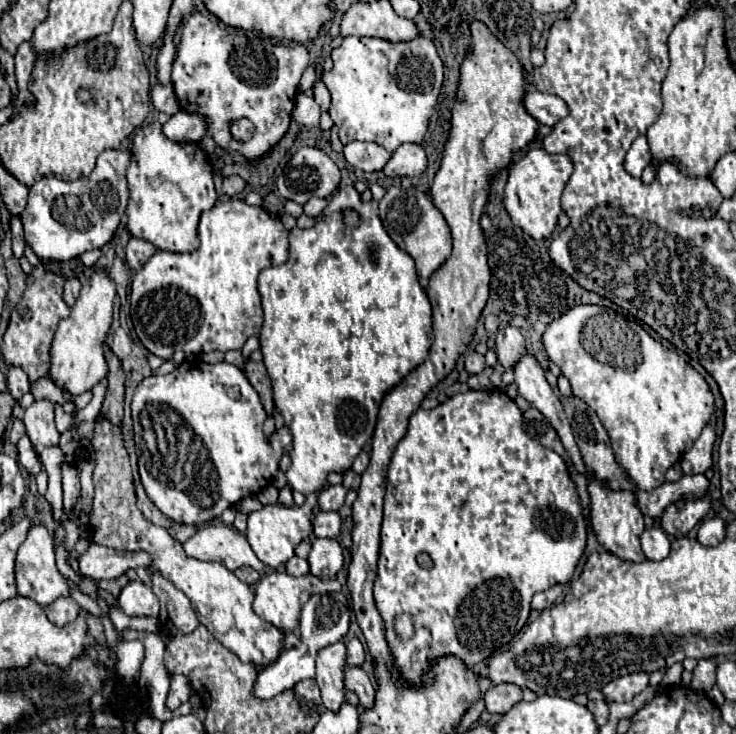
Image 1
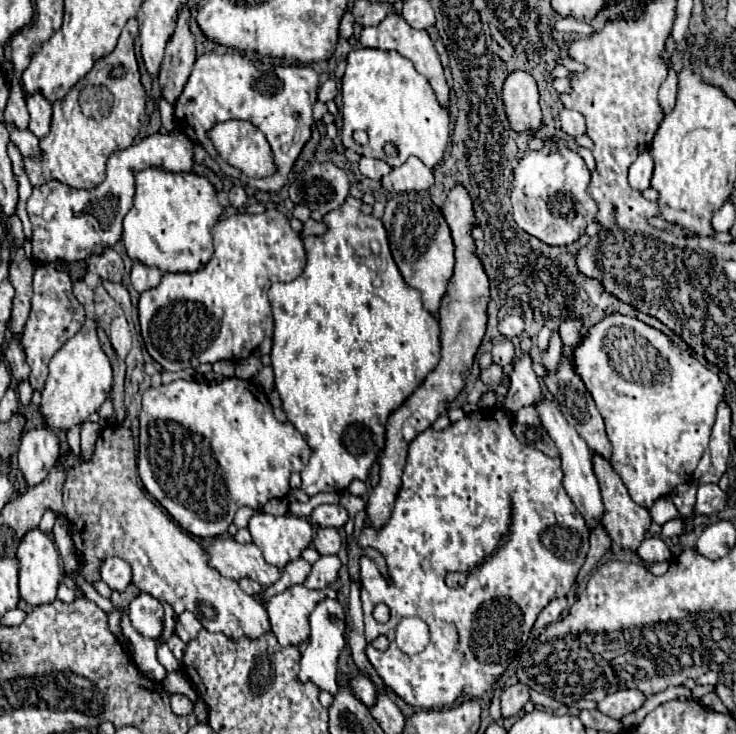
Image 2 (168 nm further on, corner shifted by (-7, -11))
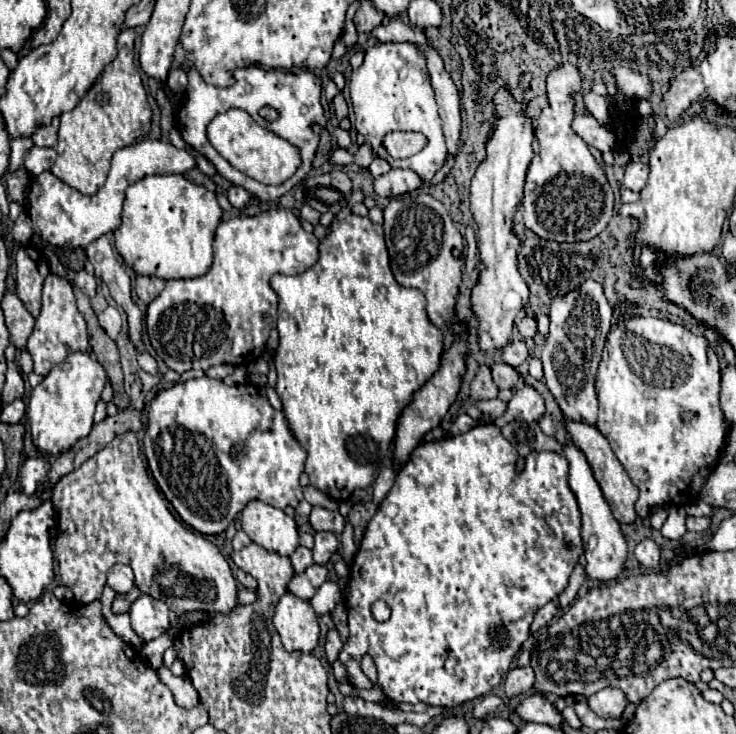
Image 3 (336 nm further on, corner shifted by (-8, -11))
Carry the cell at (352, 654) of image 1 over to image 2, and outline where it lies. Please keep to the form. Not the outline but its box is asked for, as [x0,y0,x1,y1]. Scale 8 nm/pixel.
[350,674,376,706]

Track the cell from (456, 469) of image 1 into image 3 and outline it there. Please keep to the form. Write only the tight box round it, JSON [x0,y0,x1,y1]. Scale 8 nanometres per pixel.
[339,424,583,708]

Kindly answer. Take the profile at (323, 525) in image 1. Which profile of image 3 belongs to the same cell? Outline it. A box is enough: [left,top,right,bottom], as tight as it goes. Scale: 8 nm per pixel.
[313,532,339,564]

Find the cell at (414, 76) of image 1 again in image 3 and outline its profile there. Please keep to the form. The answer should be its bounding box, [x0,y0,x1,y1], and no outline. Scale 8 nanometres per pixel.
[351,42,447,182]

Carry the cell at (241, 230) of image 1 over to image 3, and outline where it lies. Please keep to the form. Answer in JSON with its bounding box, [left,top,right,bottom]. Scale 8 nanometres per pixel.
[145,208,319,374]

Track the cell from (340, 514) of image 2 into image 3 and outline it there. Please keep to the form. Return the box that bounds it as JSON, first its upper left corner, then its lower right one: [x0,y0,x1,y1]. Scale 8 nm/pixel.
[309,506,345,534]

